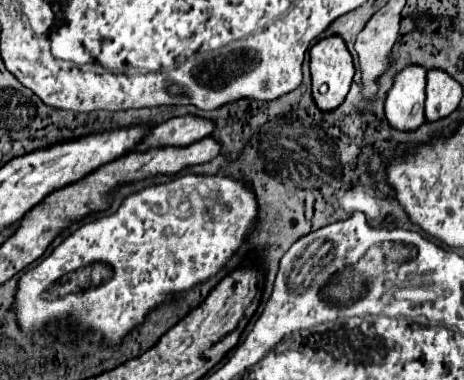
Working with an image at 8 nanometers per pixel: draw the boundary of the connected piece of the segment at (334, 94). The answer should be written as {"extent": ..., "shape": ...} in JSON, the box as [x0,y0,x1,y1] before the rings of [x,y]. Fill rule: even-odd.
{"extent":[310,36,354,112],"shape":[[[330,36],[320,40],[310,50],[310,70],[312,70],[312,98],[322,112],[336,110],[352,84],[354,64],[340,36]],[[326,84],[328,92],[320,94],[318,88]]]}

